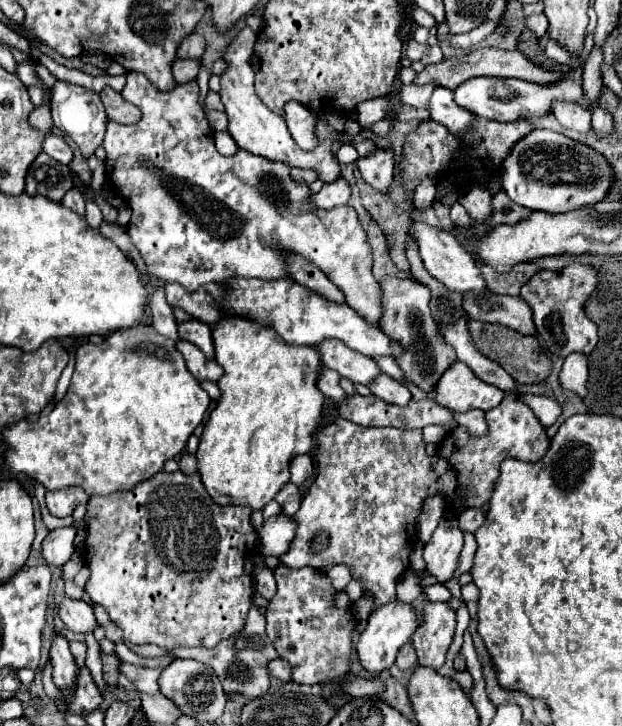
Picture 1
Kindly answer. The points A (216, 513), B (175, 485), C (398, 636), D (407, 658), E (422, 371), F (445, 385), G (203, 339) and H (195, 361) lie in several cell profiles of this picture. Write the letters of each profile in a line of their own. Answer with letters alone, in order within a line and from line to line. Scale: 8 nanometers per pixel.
A B
C
D
E
F
G
H

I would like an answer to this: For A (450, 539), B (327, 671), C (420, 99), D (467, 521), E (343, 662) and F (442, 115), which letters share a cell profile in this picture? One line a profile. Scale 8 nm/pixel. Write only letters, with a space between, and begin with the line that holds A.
A
B E
C
D
F

